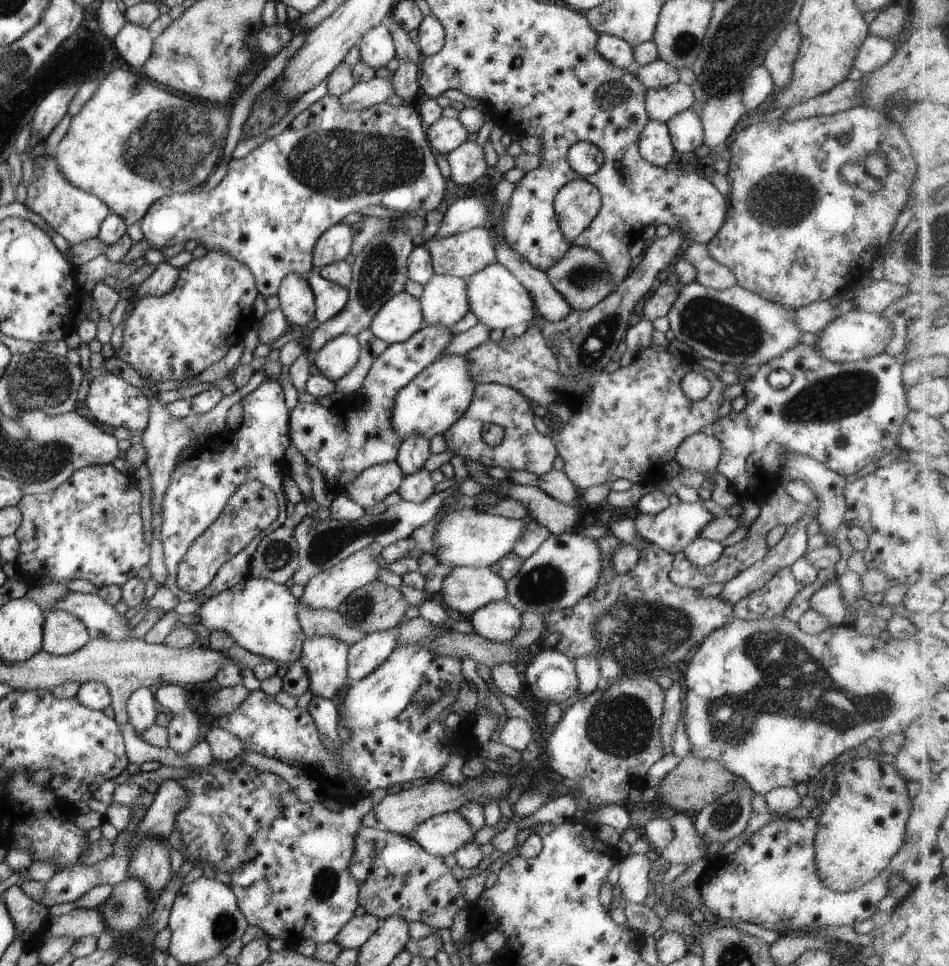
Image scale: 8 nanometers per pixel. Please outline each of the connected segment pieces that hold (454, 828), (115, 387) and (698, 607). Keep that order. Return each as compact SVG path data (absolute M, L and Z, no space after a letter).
M450 811L425 820L407 836L416 840L428 854L445 857L462 844L474 841L475 833L459 811Z
M97 371L88 390L85 404L91 411L91 416L99 424L107 424L113 429L122 428L132 432L142 432L149 423L150 400L144 392L128 384L123 378L102 371Z
M608 535L598 539L597 543L601 550L603 574L595 589L573 607L544 613L542 616L545 628L551 633L558 632L561 636L554 648L570 660L576 660L581 656L596 657L600 674L606 680L612 682L628 676L653 676L657 672L672 673L683 663L686 654L692 652L709 634L736 619L733 613L734 604L730 601L725 601L718 595L711 597L698 595L697 590L676 586L670 580L669 572L673 567L675 555L648 543L639 552L638 564L630 572L619 575L612 570L611 556L624 542L615 535Z

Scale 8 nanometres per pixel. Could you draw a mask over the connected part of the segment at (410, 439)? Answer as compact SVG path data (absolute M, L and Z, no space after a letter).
M411 434L400 443L395 460L403 474L409 475L424 468L430 455L430 441L422 435Z

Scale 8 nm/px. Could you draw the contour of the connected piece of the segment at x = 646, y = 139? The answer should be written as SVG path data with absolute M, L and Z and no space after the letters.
M648 119L640 133L637 145L640 156L650 164L665 167L677 157L666 123Z

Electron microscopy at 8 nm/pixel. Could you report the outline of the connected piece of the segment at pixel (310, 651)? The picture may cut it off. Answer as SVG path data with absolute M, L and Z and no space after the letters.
M328 635L305 639L299 661L307 670L312 697L333 701L351 683L347 673L349 648L348 643Z

